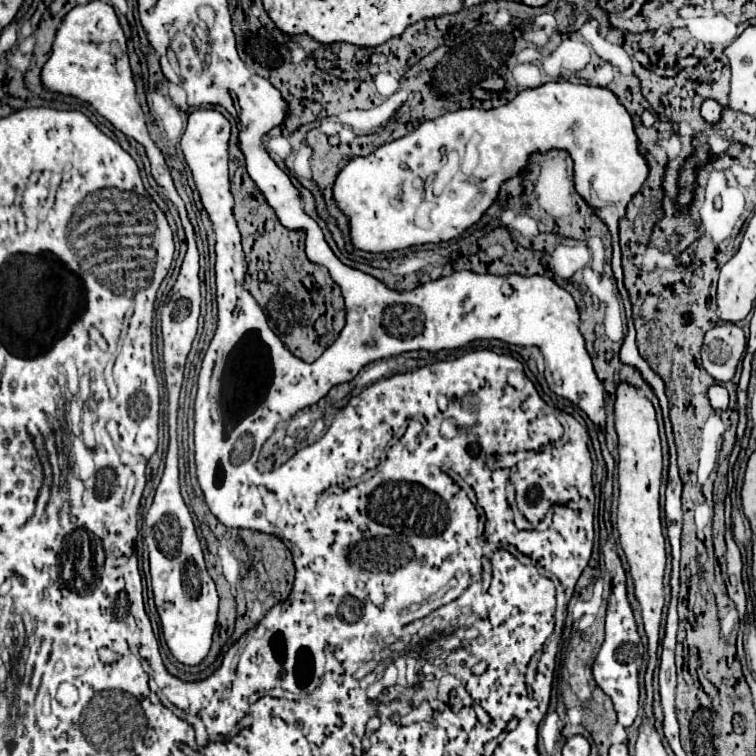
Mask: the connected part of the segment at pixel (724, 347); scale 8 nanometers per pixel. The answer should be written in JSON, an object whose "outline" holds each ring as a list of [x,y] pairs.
{"outline":[[[723,323],[707,331],[701,349],[703,367],[715,381],[731,381],[737,365],[745,353],[747,341],[741,327],[735,323]]]}

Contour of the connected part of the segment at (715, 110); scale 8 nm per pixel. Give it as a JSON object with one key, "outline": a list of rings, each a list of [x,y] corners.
{"outline":[[[707,99],[703,101],[700,113],[705,121],[713,123],[713,121],[719,121],[719,117],[721,117],[721,107],[717,105],[715,100]]]}

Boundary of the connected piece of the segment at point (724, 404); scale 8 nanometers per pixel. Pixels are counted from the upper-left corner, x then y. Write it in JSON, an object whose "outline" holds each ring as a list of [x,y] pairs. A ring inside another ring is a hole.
{"outline":[[[711,385],[709,387],[709,401],[711,401],[711,407],[713,411],[717,413],[723,413],[729,409],[729,393],[723,385]]]}

